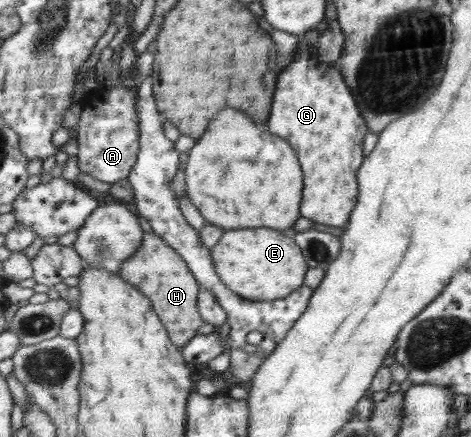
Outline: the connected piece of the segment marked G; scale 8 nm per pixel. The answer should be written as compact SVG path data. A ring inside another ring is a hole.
M301 40L295 52L295 60L285 66L283 76L279 76L275 91L275 108L271 108L271 120L267 126L275 136L283 136L295 144L295 152L299 152L299 164L303 168L303 206L301 216L312 219L330 227L345 228L349 216L357 204L357 168L363 162L363 138L367 134L366 119L362 116L361 109L357 108L356 100L351 96L351 91L340 74L336 64L319 61L318 48L311 48L307 42Z

